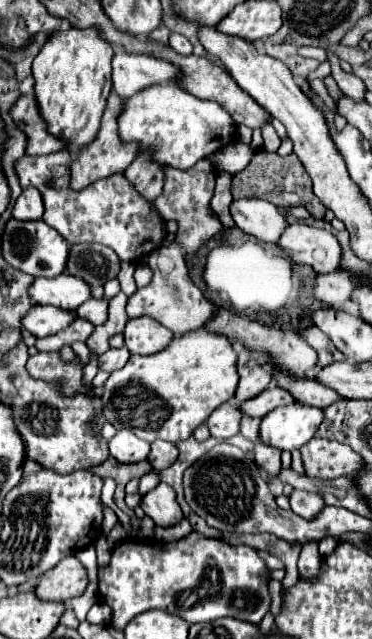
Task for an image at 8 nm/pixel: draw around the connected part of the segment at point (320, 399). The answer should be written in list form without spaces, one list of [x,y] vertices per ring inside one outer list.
[[[273,372],[273,378],[279,388],[287,388],[301,404],[325,408],[339,400],[339,394],[335,390],[331,390],[315,380],[291,380],[291,376],[287,376],[283,372]]]

